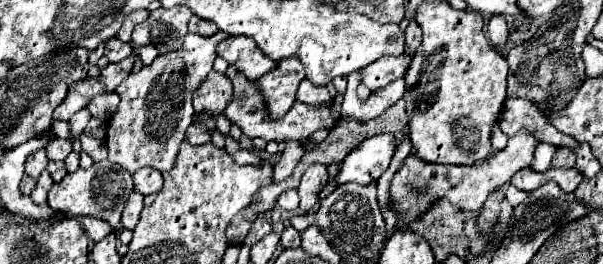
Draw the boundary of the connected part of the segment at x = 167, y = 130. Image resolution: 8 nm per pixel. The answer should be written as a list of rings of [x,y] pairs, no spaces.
[[[218,31],[212,37],[186,35],[184,45],[178,51],[156,57],[150,67],[142,67],[138,73],[130,73],[116,93],[122,97],[118,113],[108,121],[108,161],[122,165],[132,175],[142,167],[158,171],[172,169],[178,147],[184,141],[184,133],[194,121],[192,95],[202,85],[206,73],[216,59],[216,45],[228,35]]]

